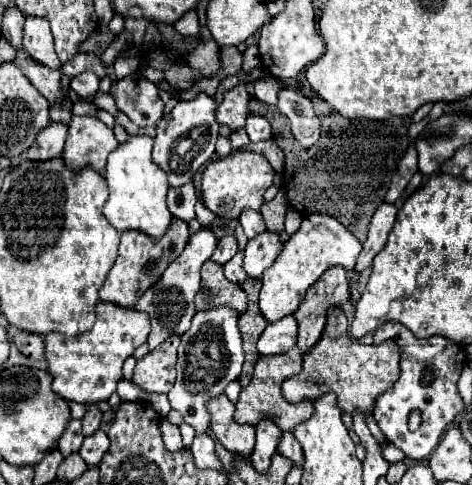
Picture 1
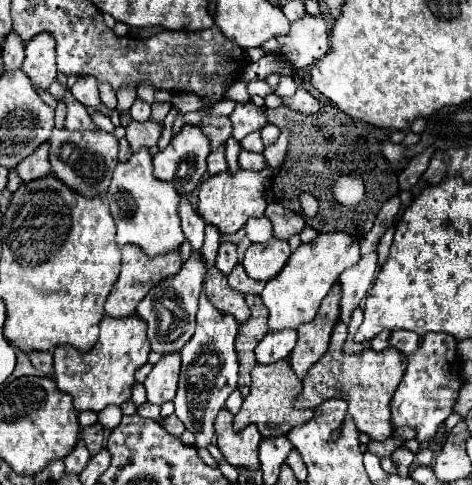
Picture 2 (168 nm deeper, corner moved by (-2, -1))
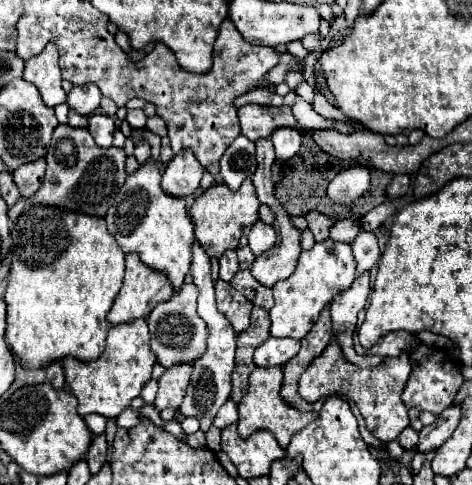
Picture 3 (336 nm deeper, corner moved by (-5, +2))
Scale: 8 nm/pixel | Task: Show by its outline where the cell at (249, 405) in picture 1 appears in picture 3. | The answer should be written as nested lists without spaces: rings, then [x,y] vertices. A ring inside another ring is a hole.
[[[256,366],[250,374],[248,380],[248,392],[242,396],[240,404],[238,404],[238,434],[242,438],[248,438],[252,432],[256,430],[268,430],[274,434],[274,438],[278,440],[278,444],[282,448],[288,446],[290,438],[300,432],[306,424],[310,424],[312,420],[316,420],[316,412],[300,412],[290,408],[282,396],[280,396],[280,386],[282,386],[282,368],[280,366],[268,366],[268,368],[260,368]]]

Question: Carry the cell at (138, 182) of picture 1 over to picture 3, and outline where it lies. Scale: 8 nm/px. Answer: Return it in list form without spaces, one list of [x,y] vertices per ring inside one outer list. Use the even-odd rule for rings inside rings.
[[[142,164],[134,174],[130,174],[116,198],[116,204],[106,214],[106,226],[124,254],[138,252],[140,260],[148,268],[164,274],[174,292],[180,292],[184,278],[190,272],[194,224],[186,214],[186,202],[162,192],[160,176],[162,174],[154,164]]]

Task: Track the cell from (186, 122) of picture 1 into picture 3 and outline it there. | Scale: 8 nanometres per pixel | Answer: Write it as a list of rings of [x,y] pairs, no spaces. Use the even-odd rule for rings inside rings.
[[[188,150],[176,154],[162,174],[162,190],[168,196],[186,198],[196,192],[204,168],[198,164],[196,156]]]

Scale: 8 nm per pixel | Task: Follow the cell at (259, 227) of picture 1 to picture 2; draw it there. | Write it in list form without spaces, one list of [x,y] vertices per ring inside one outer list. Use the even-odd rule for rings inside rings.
[[[265,217],[247,219],[245,231],[247,231],[247,237],[251,243],[265,243],[273,237],[273,227],[271,227],[269,219],[265,219]]]

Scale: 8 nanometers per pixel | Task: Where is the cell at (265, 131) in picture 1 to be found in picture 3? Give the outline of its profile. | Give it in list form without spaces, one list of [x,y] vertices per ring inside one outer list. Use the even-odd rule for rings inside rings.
[[[278,128],[278,130],[274,130],[270,140],[274,144],[278,160],[288,160],[288,158],[296,156],[302,146],[302,134],[294,128]]]

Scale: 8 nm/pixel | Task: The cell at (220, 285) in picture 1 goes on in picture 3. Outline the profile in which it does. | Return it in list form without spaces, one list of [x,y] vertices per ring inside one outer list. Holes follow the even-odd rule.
[[[222,280],[216,282],[216,304],[218,304],[218,310],[232,324],[236,334],[244,332],[250,326],[252,302],[240,292],[236,292],[228,282],[222,282]]]

